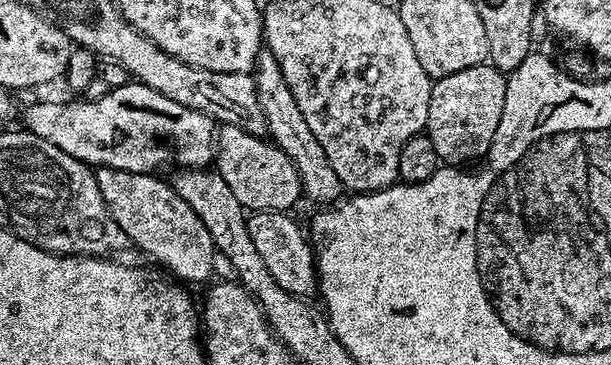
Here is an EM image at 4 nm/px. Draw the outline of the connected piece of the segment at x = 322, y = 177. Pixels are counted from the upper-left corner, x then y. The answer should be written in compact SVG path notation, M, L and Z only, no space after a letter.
M262 48L257 57L257 68L252 74L252 79L257 84L257 102L265 115L268 136L273 144L282 149L295 163L301 179L302 194L313 201L325 201L321 203L336 202L343 193L339 176L336 175L334 167L331 167L331 162L327 159L323 147L319 145L318 139L315 139L314 132L307 127L287 80L283 77L283 71L280 70L280 65L270 49Z

